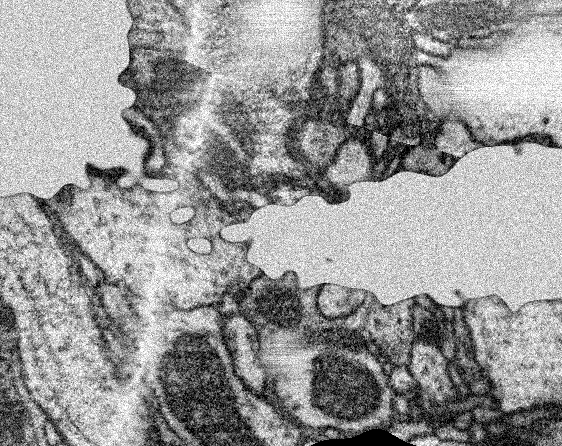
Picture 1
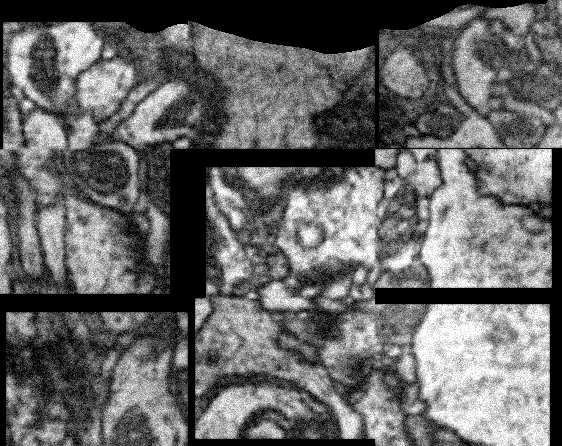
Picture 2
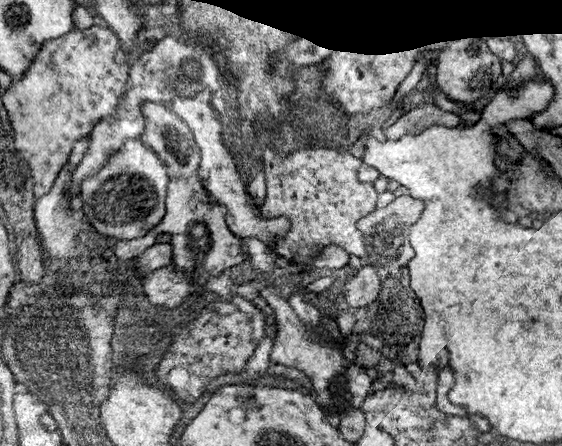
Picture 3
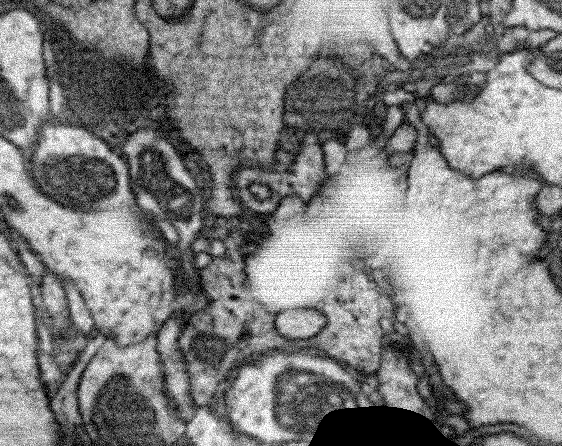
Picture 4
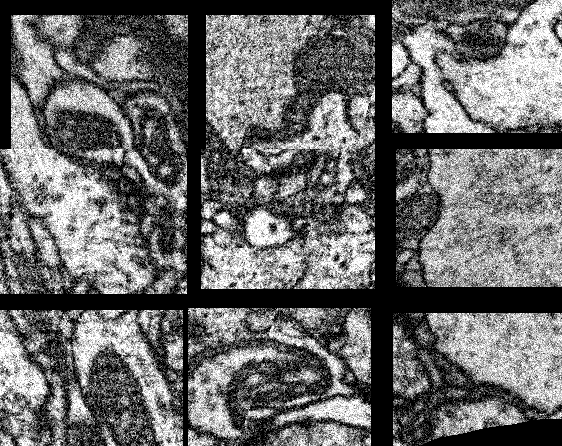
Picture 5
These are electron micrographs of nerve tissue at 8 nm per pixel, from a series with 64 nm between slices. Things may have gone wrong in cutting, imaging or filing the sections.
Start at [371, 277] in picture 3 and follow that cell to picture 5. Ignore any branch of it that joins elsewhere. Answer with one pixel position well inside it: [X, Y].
[355, 196]

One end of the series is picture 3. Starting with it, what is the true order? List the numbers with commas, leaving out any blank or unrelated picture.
3, 2, 5, 4, 1

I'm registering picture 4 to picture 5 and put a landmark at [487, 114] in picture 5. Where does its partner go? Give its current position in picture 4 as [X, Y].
[470, 158]

